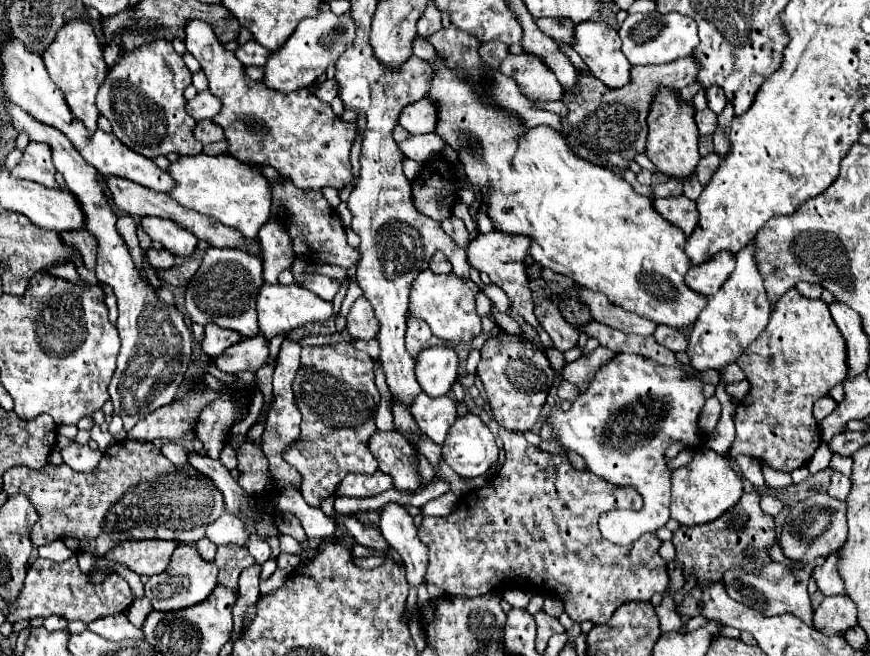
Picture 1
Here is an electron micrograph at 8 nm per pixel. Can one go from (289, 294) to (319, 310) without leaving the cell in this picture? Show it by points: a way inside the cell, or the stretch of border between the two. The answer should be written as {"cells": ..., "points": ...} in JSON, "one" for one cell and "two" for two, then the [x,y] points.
{"cells":"one","points":[[299,308]]}

